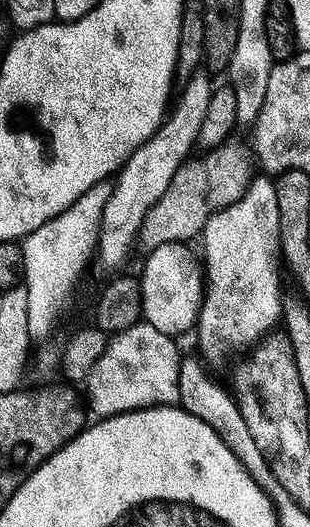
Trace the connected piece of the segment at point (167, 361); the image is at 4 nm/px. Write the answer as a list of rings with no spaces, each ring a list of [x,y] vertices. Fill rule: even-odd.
[[[139,320],[134,326],[124,331],[115,333],[109,339],[104,348],[104,354],[100,360],[96,360],[96,368],[85,380],[85,397],[88,399],[88,406],[98,413],[98,416],[105,415],[106,410],[106,386],[126,386],[118,390],[114,398],[119,402],[119,407],[145,408],[158,404],[174,404],[178,401],[178,363],[180,353],[174,347],[175,339],[169,334],[160,332],[149,326],[144,320]]]

